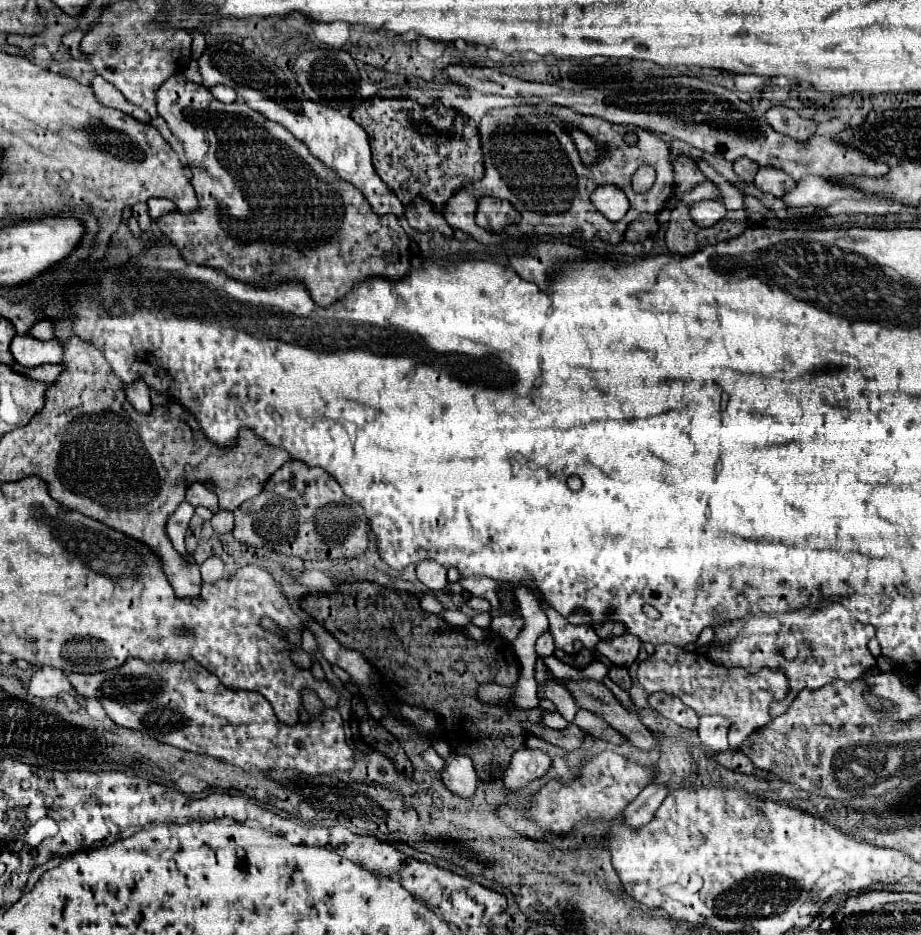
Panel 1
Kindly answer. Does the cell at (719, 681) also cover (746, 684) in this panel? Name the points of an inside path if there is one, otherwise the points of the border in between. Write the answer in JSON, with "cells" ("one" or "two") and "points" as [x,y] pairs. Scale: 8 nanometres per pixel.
{"cells":"one","points":[[734,685]]}

